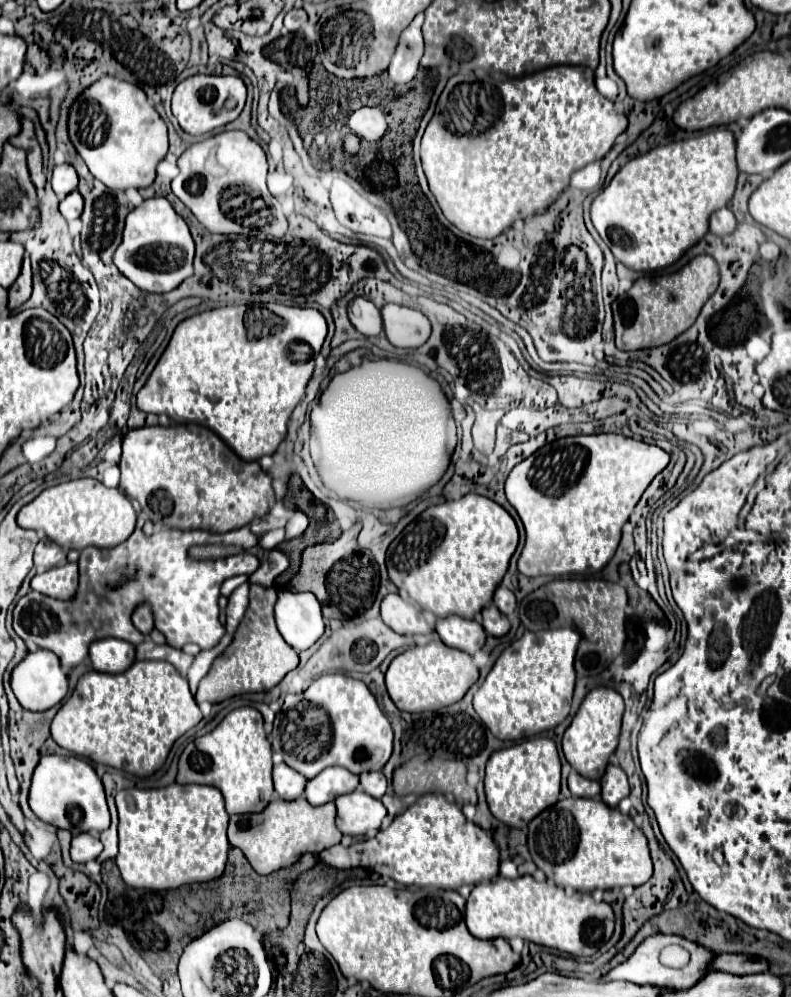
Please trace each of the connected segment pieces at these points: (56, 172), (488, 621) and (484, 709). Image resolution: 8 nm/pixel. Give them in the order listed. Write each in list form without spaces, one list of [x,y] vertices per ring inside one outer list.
[[[63,163],[63,165],[57,165],[53,169],[53,177],[51,177],[51,185],[53,185],[53,191],[57,193],[59,201],[65,199],[71,191],[77,189],[77,173],[71,165]]]
[[[493,603],[483,607],[481,625],[483,625],[485,633],[493,635],[493,637],[503,637],[509,631],[509,619],[503,613],[499,613],[499,609]]]
[[[561,627],[561,629],[541,629],[541,631],[525,631],[521,639],[513,641],[495,661],[493,669],[489,671],[487,679],[479,687],[479,691],[473,697],[473,707],[481,721],[489,727],[489,731],[501,739],[501,741],[517,741],[523,738],[533,737],[547,729],[557,727],[571,711],[571,697],[575,687],[575,653],[577,645],[581,641],[581,635],[577,629]]]

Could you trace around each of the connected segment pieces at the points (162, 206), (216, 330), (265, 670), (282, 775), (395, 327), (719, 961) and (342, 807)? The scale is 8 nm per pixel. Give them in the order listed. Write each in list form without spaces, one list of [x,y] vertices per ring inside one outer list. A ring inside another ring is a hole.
[[[153,197],[127,215],[123,239],[113,255],[113,263],[141,291],[167,293],[193,275],[193,253],[195,245],[187,223],[165,197]]]
[[[265,303],[257,307],[257,333],[249,333],[243,323],[247,311],[247,305],[217,307],[181,321],[151,377],[137,393],[137,409],[155,415],[165,413],[175,423],[205,425],[241,459],[259,461],[263,455],[273,455],[287,433],[291,411],[305,393],[305,385],[315,365],[315,355],[325,341],[327,321],[317,309]]]
[[[257,583],[251,585],[251,601],[237,627],[233,643],[229,645],[229,649],[225,649],[225,653],[221,653],[221,657],[217,657],[213,669],[209,669],[209,677],[205,677],[205,681],[201,681],[199,685],[199,691],[195,695],[199,703],[201,701],[217,703],[241,693],[269,691],[289,671],[293,671],[299,665],[297,653],[283,641],[283,637],[275,627],[273,607],[277,603],[277,596],[274,587],[263,587]]]
[[[279,763],[279,765],[273,765],[273,783],[275,783],[275,793],[281,799],[293,801],[293,799],[303,797],[307,779],[295,769],[291,769],[289,765]]]
[[[387,303],[381,307],[381,317],[383,331],[389,343],[395,347],[415,349],[429,337],[429,319],[417,309]]]
[[[715,955],[709,963],[709,971],[725,971],[733,975],[751,975],[767,969],[767,963],[761,959],[751,959],[745,955]]]
[[[361,789],[341,795],[337,801],[337,827],[343,835],[365,835],[367,831],[377,831],[387,815],[381,799],[367,795]]]

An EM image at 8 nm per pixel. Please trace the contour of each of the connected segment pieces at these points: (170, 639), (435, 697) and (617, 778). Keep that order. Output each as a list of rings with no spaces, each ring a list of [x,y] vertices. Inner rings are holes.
[[[139,527],[133,535],[111,549],[87,547],[79,557],[79,589],[73,599],[55,601],[37,591],[29,591],[21,597],[13,611],[13,629],[23,641],[33,641],[41,649],[53,651],[61,667],[75,667],[85,659],[85,649],[101,637],[117,637],[139,645],[145,635],[131,623],[131,613],[139,603],[149,603],[155,615],[155,629],[159,629],[169,647],[181,649],[185,643],[195,643],[201,649],[213,649],[225,633],[219,621],[219,589],[225,579],[235,575],[251,575],[259,567],[259,559],[251,553],[239,553],[219,561],[191,561],[187,549],[191,545],[221,543],[221,545],[257,545],[257,537],[249,527],[241,527],[229,533],[209,533],[203,529],[181,531],[161,529],[147,537]],[[167,587],[167,601],[163,601],[163,589]],[[183,589],[189,589],[185,595]],[[41,607],[51,619],[51,627],[41,631]]]
[[[431,641],[423,647],[411,647],[397,655],[385,673],[385,683],[389,697],[401,711],[429,711],[457,703],[477,677],[479,669],[469,653],[447,647],[441,641]]]
[[[609,765],[605,775],[601,777],[601,797],[609,807],[617,807],[617,803],[629,795],[627,775],[621,767]]]

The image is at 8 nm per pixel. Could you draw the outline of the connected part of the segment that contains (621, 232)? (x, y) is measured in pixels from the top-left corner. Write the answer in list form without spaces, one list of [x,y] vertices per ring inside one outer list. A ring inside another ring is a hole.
[[[713,127],[695,137],[659,145],[627,161],[611,183],[593,199],[591,221],[617,261],[635,271],[655,271],[675,263],[709,231],[709,215],[727,205],[729,197],[733,197],[735,185],[735,135],[727,127]]]

